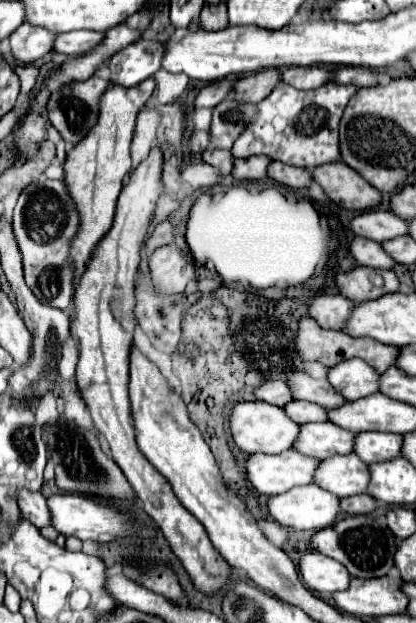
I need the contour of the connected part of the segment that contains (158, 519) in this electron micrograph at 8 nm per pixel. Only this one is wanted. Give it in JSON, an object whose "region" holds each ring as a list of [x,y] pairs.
{"region":[[[157,146],[129,174],[127,184],[123,186],[119,202],[117,202],[117,214],[115,214],[113,226],[101,238],[97,248],[93,250],[91,258],[85,264],[85,272],[83,272],[83,276],[77,282],[73,304],[71,304],[71,334],[75,336],[77,346],[79,346],[79,362],[77,362],[75,378],[77,378],[77,386],[79,386],[81,398],[87,404],[87,410],[91,414],[91,420],[93,420],[95,428],[109,442],[113,460],[117,462],[117,466],[127,476],[127,480],[133,486],[137,498],[143,502],[143,510],[153,518],[153,522],[163,532],[163,536],[169,542],[173,554],[181,560],[183,568],[187,570],[193,586],[199,592],[203,592],[203,594],[215,594],[229,582],[233,568],[215,550],[215,546],[211,544],[203,524],[187,508],[183,508],[183,504],[177,500],[177,496],[173,494],[173,488],[167,482],[167,478],[163,478],[161,472],[157,472],[157,468],[139,450],[137,440],[135,440],[131,402],[129,402],[129,354],[131,354],[131,348],[133,348],[133,330],[135,330],[135,314],[133,314],[133,310],[135,310],[135,278],[137,278],[137,272],[139,272],[141,248],[143,248],[143,242],[145,242],[147,232],[149,232],[149,224],[151,224],[153,214],[155,214],[155,204],[157,204],[157,198],[163,192],[161,176],[163,176],[163,150]]]}

